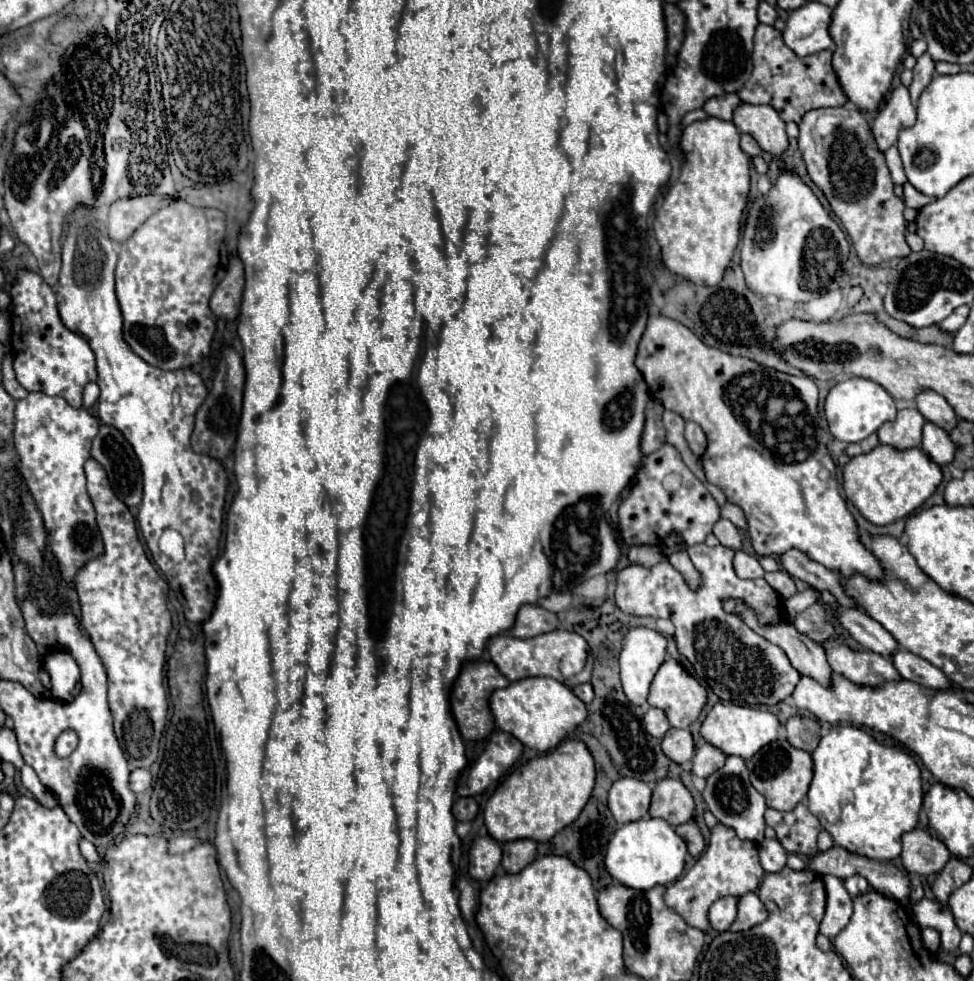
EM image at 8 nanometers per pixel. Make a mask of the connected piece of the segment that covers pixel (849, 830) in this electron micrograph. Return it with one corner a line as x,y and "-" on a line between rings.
835,726
831,728
831,732
827,736
823,736
819,740
819,746
813,750
813,780
809,784
809,792
807,792
807,806
809,810
819,818
821,826
833,836
835,844
853,852
853,854
859,854
859,856
867,856
867,858
873,858
873,860
895,860
899,854
901,854
901,834
905,832
911,832
917,824
917,818
919,818
919,810
921,810
921,804
923,804
923,788
921,788
921,774
919,774
919,766
917,762
903,750
895,748
895,746
883,746
879,744
871,734
855,728
855,726

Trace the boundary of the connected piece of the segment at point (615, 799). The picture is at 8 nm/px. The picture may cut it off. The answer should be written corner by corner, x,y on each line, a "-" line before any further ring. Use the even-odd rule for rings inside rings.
619,778
609,790
607,806
617,824
635,822
649,816
651,790
643,780

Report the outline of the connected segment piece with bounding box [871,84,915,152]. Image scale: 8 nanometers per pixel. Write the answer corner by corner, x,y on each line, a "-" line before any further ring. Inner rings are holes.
901,84
891,96
881,104
875,120
873,120
873,136
881,152
897,142
897,134
901,128
909,128
915,122
915,108
909,98
909,90

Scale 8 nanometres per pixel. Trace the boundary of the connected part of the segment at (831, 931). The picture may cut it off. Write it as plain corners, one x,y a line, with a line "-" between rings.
823,876
821,880
823,880
825,892
827,892
827,906
825,906
825,916
821,920
819,932
833,940
849,922
849,916
853,912
853,902
839,878

